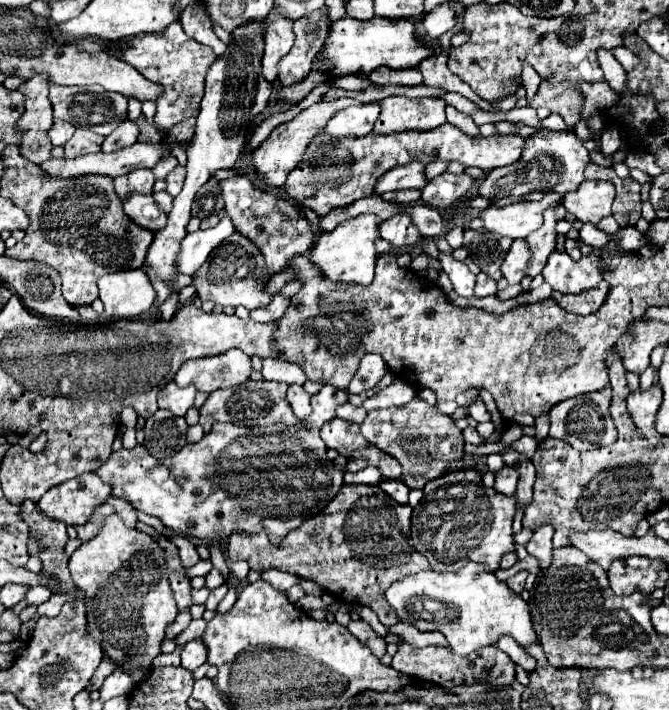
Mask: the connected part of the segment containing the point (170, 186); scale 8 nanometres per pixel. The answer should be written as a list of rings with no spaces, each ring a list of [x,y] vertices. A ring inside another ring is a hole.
[[[177,166],[169,176],[167,176],[167,192],[171,196],[177,196],[183,188],[183,180],[185,180],[185,166]]]

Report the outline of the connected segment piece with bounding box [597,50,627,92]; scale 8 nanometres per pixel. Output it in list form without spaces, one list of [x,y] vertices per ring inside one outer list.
[[[599,50],[597,60],[599,60],[599,64],[601,64],[601,70],[603,70],[605,80],[609,82],[609,86],[611,86],[613,90],[617,90],[617,92],[623,90],[623,88],[627,86],[627,78],[625,78],[625,70],[623,70],[623,66],[617,62],[617,58],[615,58],[611,52],[607,52],[607,50]]]

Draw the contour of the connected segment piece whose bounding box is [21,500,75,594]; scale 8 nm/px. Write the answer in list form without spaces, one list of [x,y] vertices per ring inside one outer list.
[[[31,500],[21,504],[21,516],[29,526],[29,556],[37,556],[43,564],[41,572],[47,572],[47,576],[55,576],[55,580],[59,580],[59,588],[49,590],[53,594],[75,592],[75,584],[67,568],[65,544],[69,536],[65,532],[65,524],[43,516]]]

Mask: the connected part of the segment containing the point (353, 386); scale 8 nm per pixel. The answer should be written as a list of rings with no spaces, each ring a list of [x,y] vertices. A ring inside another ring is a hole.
[[[365,354],[359,362],[359,368],[349,384],[351,394],[361,394],[365,390],[371,390],[379,384],[379,380],[387,374],[387,364],[379,354]]]

